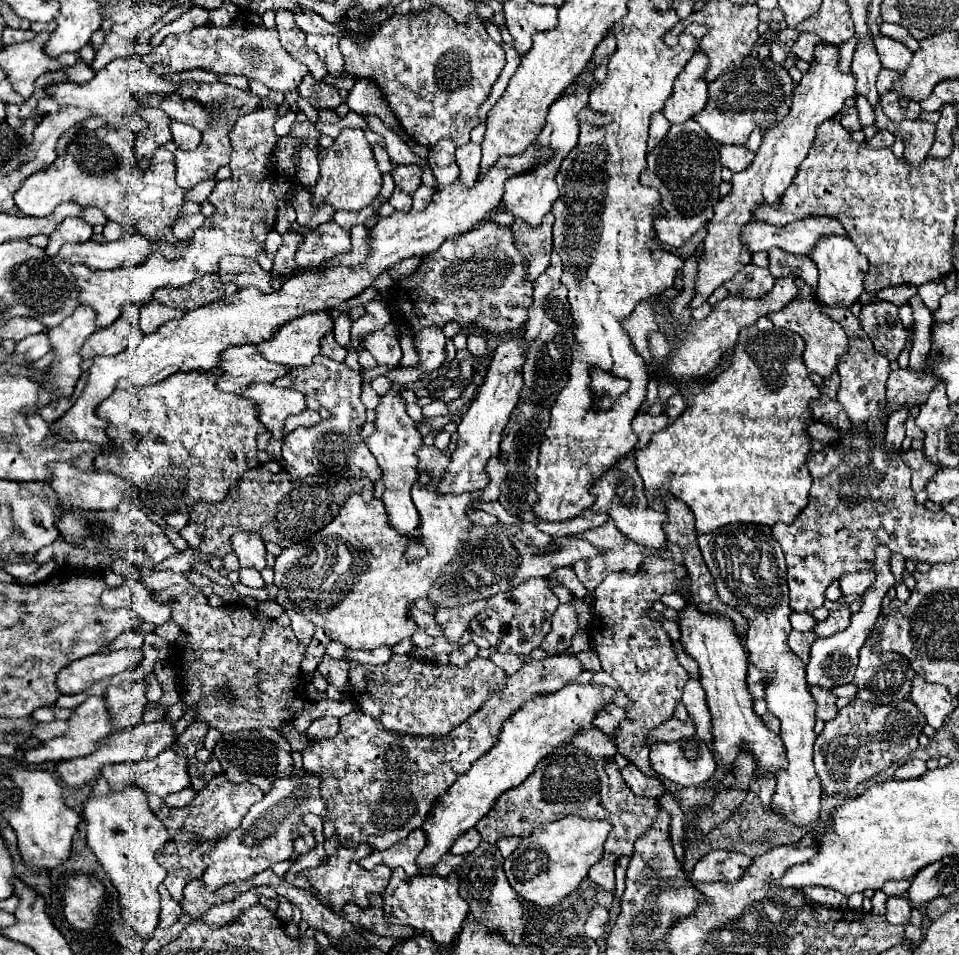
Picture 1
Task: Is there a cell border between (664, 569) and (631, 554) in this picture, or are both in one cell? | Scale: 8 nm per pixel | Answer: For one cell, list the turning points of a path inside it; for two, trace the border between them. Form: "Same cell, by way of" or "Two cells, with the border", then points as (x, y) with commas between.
Two cells, with the border (594, 593), (595, 588), (609, 574), (634, 574), (637, 572), (648, 555), (662, 556), (666, 559), (675, 559), (678, 563), (683, 563)

